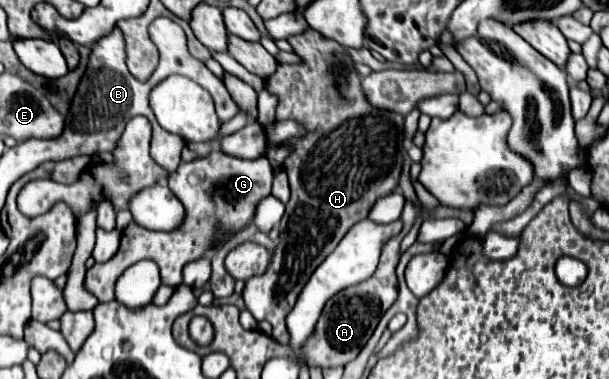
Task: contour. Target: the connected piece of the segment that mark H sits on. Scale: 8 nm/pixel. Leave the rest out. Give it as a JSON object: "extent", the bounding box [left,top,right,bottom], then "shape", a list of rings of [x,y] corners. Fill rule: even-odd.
{"extent":[242,28,404,344],"shape":[[[308,28],[302,34],[290,36],[288,42],[294,48],[294,54],[302,58],[302,62],[278,64],[276,72],[270,78],[266,78],[266,90],[270,90],[270,94],[278,98],[276,122],[296,120],[304,126],[306,134],[302,138],[288,138],[284,142],[292,148],[282,164],[290,182],[290,200],[286,202],[286,212],[280,220],[280,238],[272,252],[272,260],[266,272],[248,278],[246,288],[242,292],[246,308],[258,322],[268,320],[272,324],[272,338],[280,344],[290,342],[290,332],[286,328],[284,318],[294,306],[310,274],[338,246],[344,234],[356,222],[368,216],[370,208],[378,198],[396,190],[404,160],[404,118],[390,110],[378,110],[368,102],[368,98],[362,92],[362,76],[356,72],[348,48],[340,46],[330,38],[324,38],[312,28]]]}

